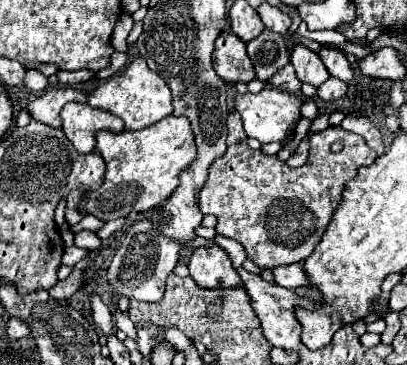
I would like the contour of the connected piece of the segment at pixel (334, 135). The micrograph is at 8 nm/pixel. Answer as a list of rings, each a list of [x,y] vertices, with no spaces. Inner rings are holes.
[[[231,112],[227,116],[227,130],[229,130],[227,152],[209,168],[209,178],[199,192],[199,210],[203,214],[215,216],[217,218],[215,230],[227,238],[237,240],[245,248],[249,260],[253,260],[259,268],[277,268],[305,260],[313,252],[315,244],[319,244],[329,224],[339,204],[345,180],[355,176],[355,172],[361,166],[371,166],[377,158],[377,154],[365,144],[363,138],[343,130],[341,126],[331,126],[323,132],[311,134],[311,138],[317,138],[317,154],[309,154],[309,160],[301,168],[289,168],[277,156],[267,156],[261,150],[251,150],[247,146],[247,134],[237,112]],[[335,140],[343,142],[343,150],[337,154],[331,152],[331,142]]]

